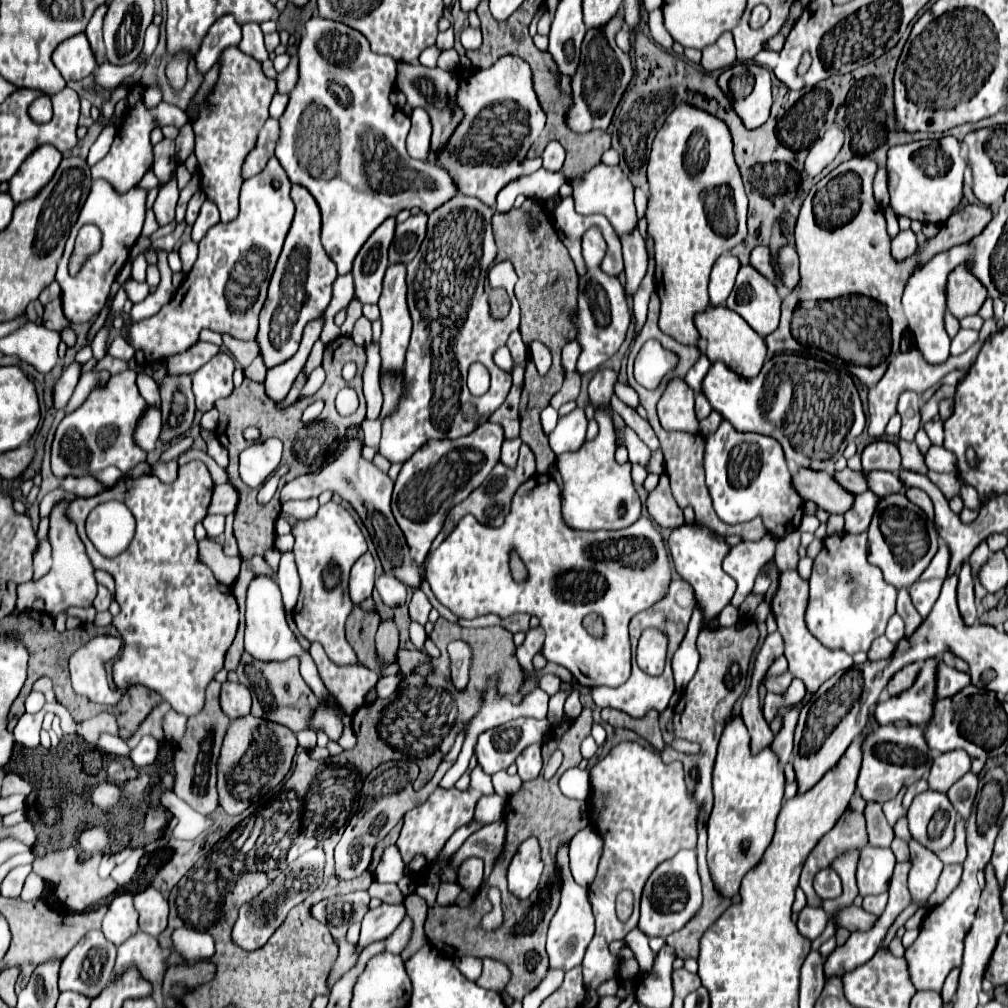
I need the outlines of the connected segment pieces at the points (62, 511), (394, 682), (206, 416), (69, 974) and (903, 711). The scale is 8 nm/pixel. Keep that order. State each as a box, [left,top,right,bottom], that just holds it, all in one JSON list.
[[18,500,96,616],[376,672,404,698],[200,408,219,431],[60,930,116,998],[874,658,940,726]]

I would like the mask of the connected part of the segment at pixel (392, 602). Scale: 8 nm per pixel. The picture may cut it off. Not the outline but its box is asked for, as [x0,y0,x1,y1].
[376,574,408,608]

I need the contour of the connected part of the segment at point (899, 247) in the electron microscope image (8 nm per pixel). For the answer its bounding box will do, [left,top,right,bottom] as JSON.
[892,230,916,260]

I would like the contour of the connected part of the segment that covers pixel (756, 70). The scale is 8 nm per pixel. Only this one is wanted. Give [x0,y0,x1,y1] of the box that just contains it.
[730,62,772,128]

